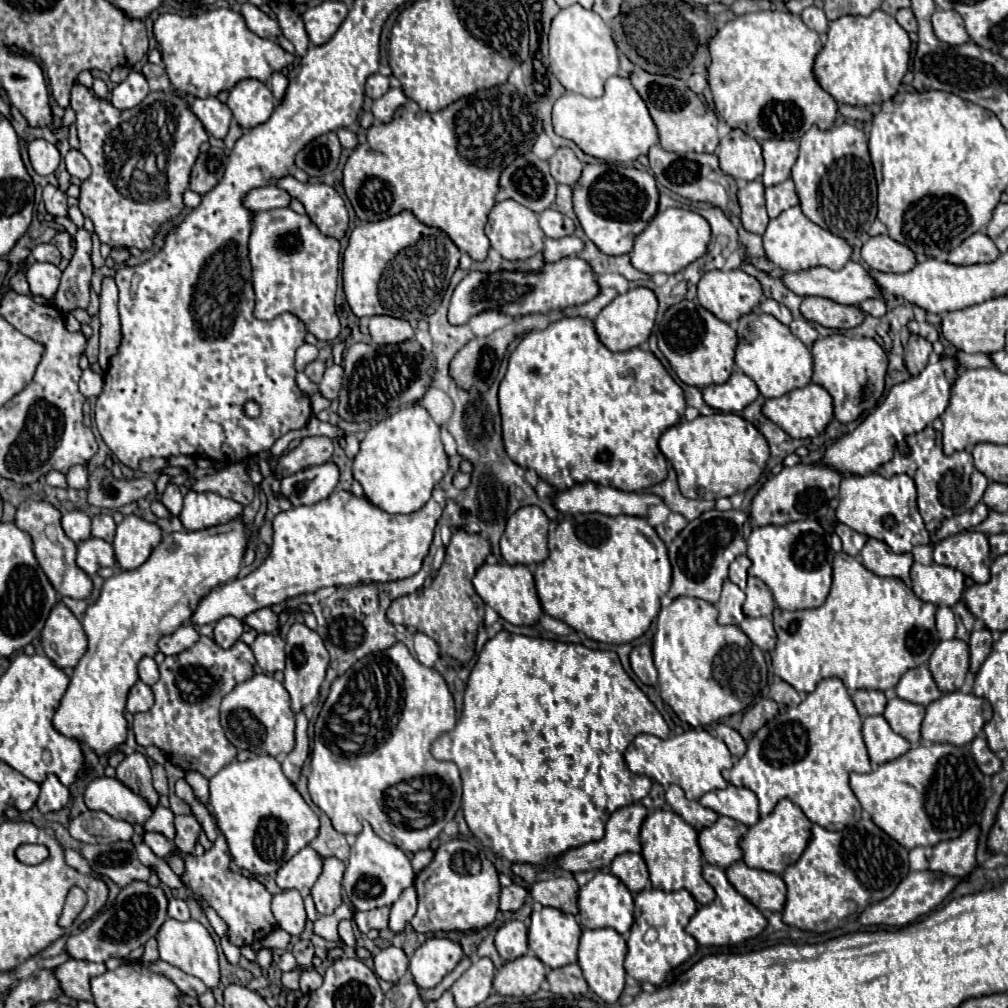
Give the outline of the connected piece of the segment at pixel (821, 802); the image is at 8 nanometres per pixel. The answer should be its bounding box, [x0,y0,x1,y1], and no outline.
[724,678,872,830]

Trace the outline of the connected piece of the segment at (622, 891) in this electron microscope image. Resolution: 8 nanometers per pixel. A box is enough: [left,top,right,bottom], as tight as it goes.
[578,872,632,934]

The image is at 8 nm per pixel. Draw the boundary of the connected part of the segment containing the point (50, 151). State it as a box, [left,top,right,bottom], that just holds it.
[28,140,60,176]

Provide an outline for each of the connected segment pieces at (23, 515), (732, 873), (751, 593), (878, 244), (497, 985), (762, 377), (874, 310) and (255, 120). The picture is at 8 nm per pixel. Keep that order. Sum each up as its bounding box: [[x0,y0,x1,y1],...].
[[14,498,92,598],[726,860,786,912],[742,578,776,618],[862,236,916,274],[494,956,546,998],[736,314,812,398],[860,300,886,318],[226,80,276,130]]

